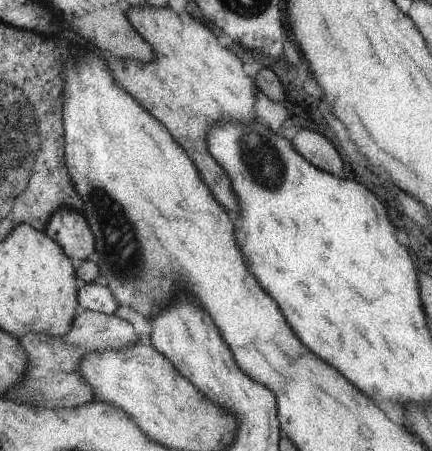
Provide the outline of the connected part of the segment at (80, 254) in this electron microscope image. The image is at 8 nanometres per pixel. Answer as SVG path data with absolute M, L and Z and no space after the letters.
M62 207L53 212L45 233L74 260L86 261L94 252L94 234L85 216L73 208Z

